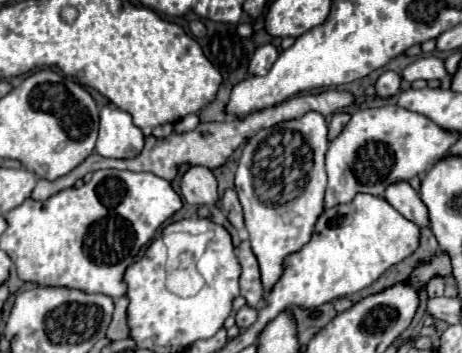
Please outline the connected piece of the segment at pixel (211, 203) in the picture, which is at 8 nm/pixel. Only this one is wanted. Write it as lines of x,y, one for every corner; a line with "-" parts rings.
203,166
187,168
187,172
181,176
181,192
189,204
209,208
221,206
217,194
217,180
209,168

